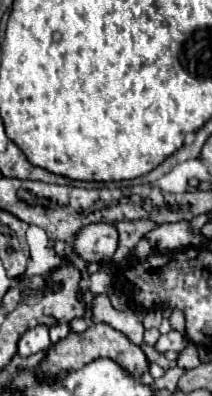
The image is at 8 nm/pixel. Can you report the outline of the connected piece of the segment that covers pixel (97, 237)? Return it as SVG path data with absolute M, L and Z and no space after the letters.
M86 225L74 239L74 251L86 261L106 263L118 247L118 231L114 225Z

